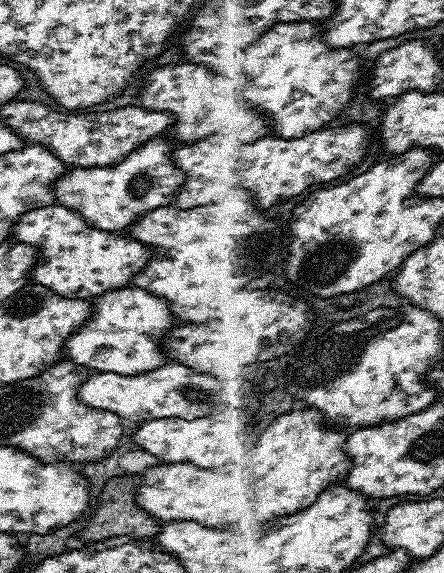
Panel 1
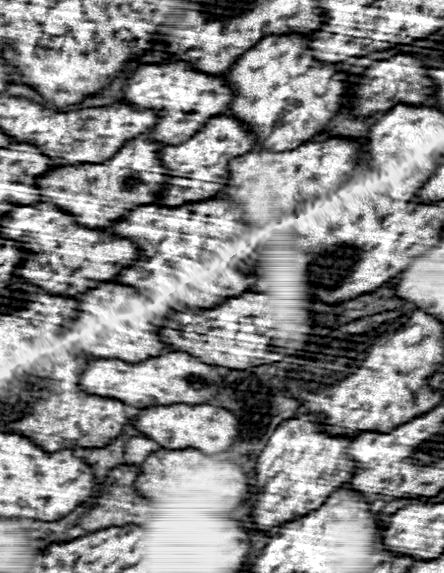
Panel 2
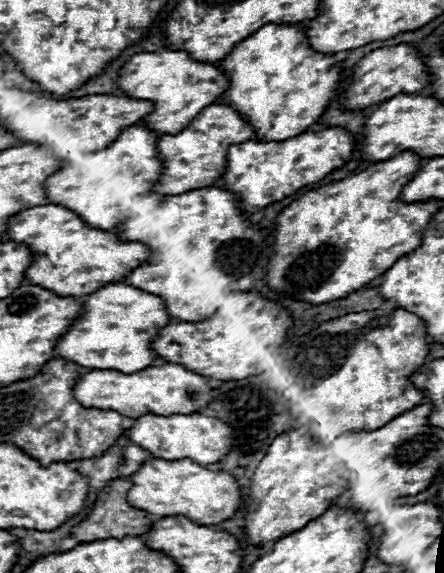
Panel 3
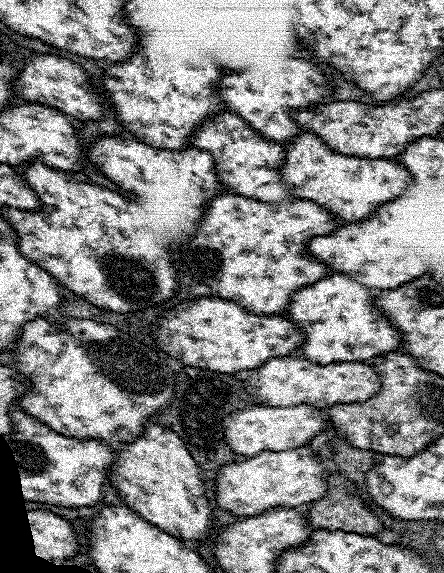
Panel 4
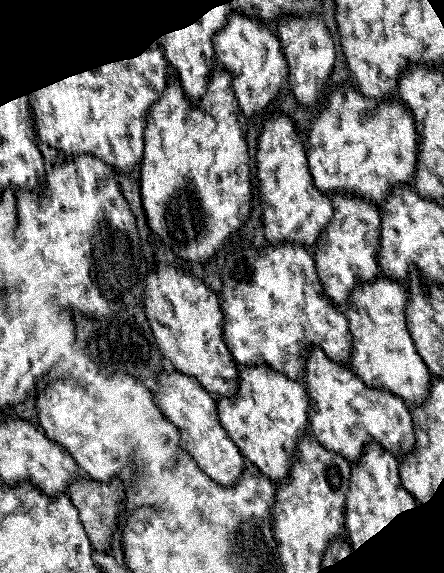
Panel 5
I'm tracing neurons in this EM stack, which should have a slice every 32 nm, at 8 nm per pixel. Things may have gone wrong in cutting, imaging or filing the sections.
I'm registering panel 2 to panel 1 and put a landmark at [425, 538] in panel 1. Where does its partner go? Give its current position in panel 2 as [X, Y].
[433, 540]

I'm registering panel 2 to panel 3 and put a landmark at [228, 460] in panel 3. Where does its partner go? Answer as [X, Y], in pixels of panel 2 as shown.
[230, 448]

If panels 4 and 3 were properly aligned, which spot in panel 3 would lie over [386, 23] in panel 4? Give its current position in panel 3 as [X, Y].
[51, 16]

